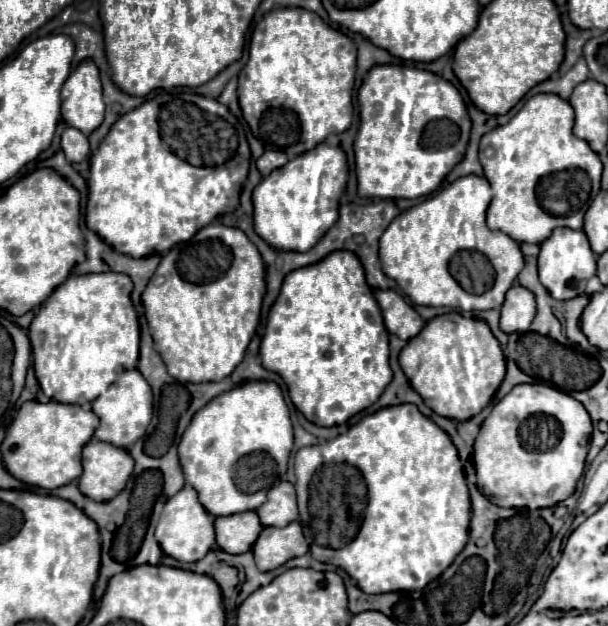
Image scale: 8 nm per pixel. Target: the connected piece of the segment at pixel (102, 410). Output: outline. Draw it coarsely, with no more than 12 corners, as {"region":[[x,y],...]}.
{"region":[[137,364],[92,410],[94,436],[130,448],[152,420],[152,390]]}

